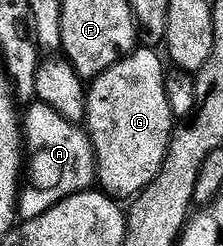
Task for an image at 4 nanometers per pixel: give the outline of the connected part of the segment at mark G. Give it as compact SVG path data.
M149 45L138 46L118 63L108 67L87 87L87 130L97 154L97 178L100 186L110 196L126 199L125 201L140 195L143 189L147 189L147 185L151 185L151 181L155 181L159 169L163 169L163 161L169 152L169 143L173 140L175 130L175 120L165 88L167 67L166 64L161 64L160 57L152 50L156 51Z

